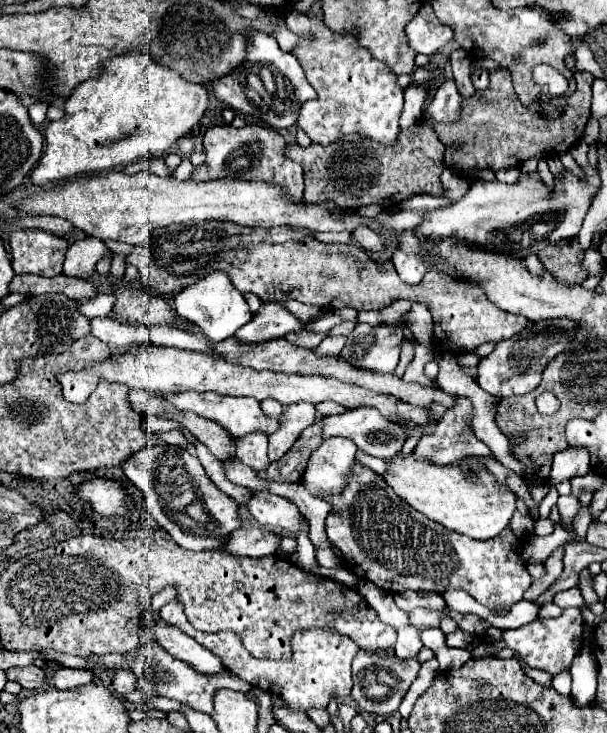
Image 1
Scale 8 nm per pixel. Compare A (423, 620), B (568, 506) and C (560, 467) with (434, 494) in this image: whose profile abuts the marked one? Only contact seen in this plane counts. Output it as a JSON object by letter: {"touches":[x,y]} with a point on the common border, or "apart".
{"A":"apart","B":"apart","C":"apart"}

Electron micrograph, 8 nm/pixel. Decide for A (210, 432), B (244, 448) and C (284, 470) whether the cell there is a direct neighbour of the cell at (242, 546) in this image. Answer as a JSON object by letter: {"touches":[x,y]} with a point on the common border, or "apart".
{"A":"apart","B":"apart","C":"apart"}

